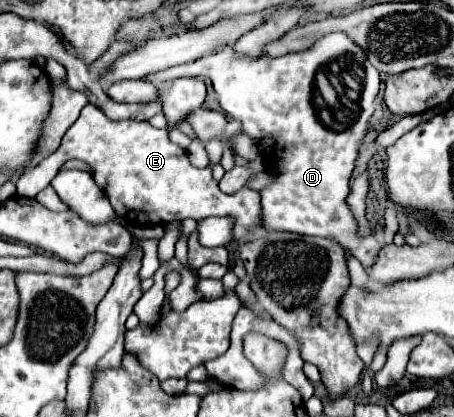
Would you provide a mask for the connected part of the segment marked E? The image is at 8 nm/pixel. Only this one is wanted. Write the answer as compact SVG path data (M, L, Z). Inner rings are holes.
M87 104L81 116L65 132L61 146L47 156L35 168L29 168L17 180L17 194L33 198L43 190L49 180L57 174L63 162L79 158L89 162L97 186L111 198L111 206L133 220L149 220L153 224L171 220L201 220L209 216L233 216L235 218L235 240L241 240L247 232L261 226L261 204L259 192L241 188L237 194L227 196L219 190L211 176L211 168L193 168L187 154L173 144L167 130L149 126L147 122L135 120L109 120L97 106Z

